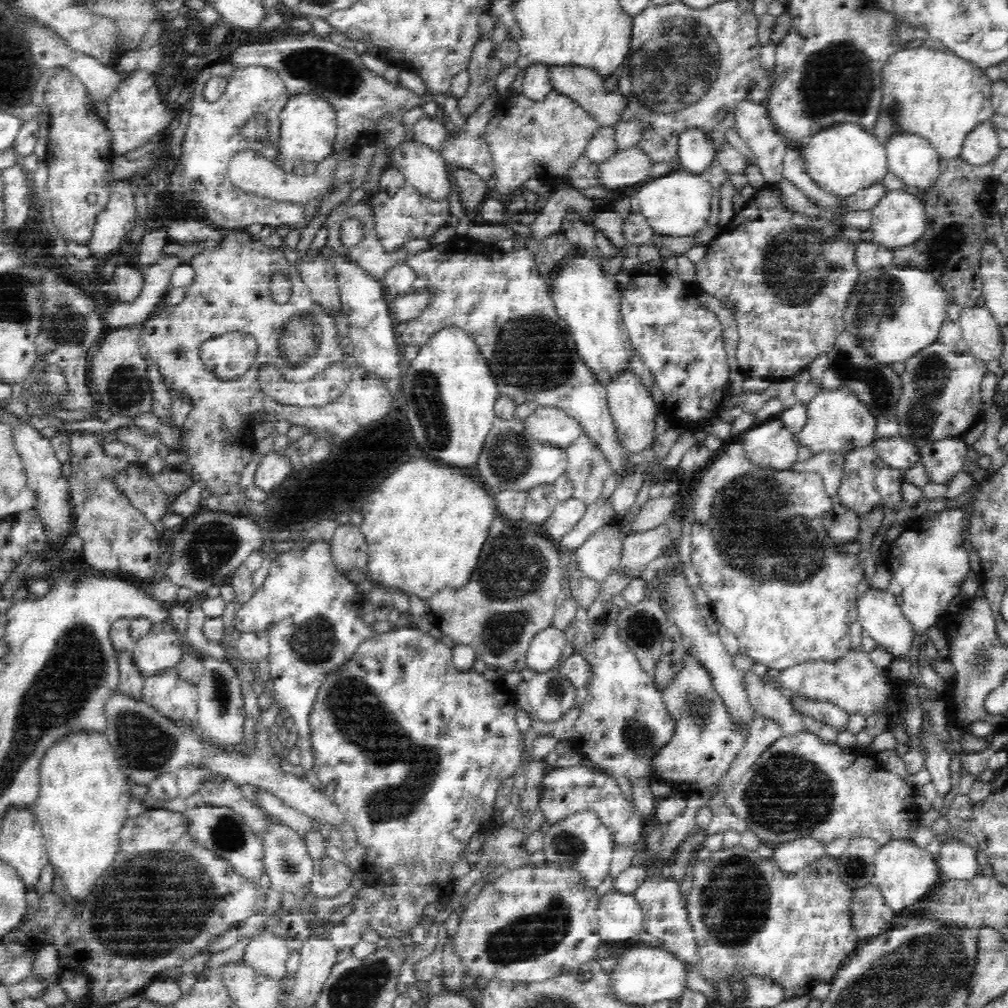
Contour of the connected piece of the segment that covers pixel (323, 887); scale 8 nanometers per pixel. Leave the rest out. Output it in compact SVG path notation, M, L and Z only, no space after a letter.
M330 857L321 861L313 861L313 875L310 890L318 898L334 898L349 887L353 872L346 864L337 863Z

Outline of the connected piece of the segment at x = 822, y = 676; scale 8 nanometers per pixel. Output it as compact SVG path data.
M863 650L850 652L840 663L830 666L824 663L804 663L781 670L775 680L780 683L782 689L792 690L812 700L830 701L850 713L862 713L865 716L881 710L880 706L890 697L892 682L887 670L873 665L869 655Z

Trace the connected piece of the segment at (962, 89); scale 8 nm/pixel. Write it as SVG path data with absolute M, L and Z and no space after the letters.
M902 46L888 56L882 66L881 116L873 133L878 141L884 143L890 129L900 126L909 128L925 136L939 157L956 158L966 132L982 121L987 122L994 114L991 103L992 84L985 69L949 49Z

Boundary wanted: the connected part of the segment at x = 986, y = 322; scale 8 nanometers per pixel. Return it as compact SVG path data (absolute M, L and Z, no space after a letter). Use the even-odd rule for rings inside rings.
M986 305L958 306L958 322L967 344L967 352L985 363L1002 358L1006 337Z

